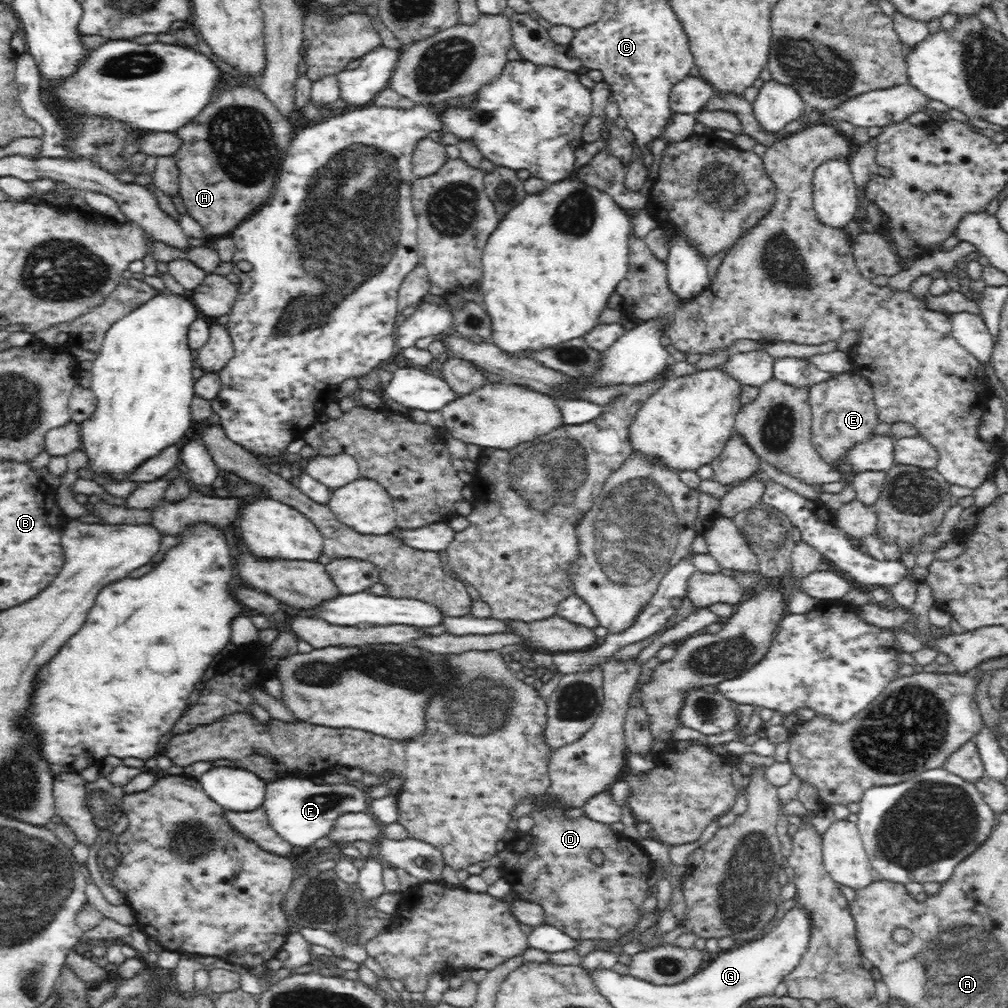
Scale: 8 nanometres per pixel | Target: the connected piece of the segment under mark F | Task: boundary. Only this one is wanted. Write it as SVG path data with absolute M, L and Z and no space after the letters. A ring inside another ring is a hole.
M284 778L280 782L274 782L268 785L265 790L265 799L262 804L267 820L271 828L284 841L288 841L292 846L310 846L314 840L328 836L330 831L334 828L337 818L347 812L365 812L368 811L371 798L368 793L358 786L352 784L313 784L308 779L300 778Z

